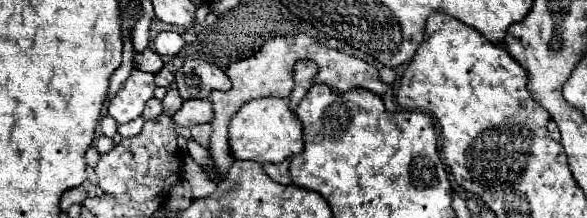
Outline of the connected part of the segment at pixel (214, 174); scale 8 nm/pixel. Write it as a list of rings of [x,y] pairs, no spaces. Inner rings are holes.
[[[304,24],[302,30],[298,32],[284,32],[284,36],[276,36],[276,40],[268,40],[264,48],[252,52],[252,56],[244,56],[244,60],[224,60],[226,62],[226,74],[232,80],[230,92],[212,92],[208,100],[214,106],[214,118],[210,122],[212,132],[210,132],[210,142],[208,142],[208,152],[212,166],[200,166],[202,172],[208,176],[208,180],[216,182],[222,176],[228,174],[228,168],[236,158],[230,156],[230,144],[228,144],[228,126],[234,114],[254,98],[264,98],[264,96],[290,96],[292,92],[292,68],[296,60],[310,60],[318,66],[318,73],[314,78],[315,84],[328,84],[338,92],[346,92],[348,88],[366,88],[376,92],[378,96],[384,96],[392,86],[382,82],[378,78],[378,68],[356,58],[345,54],[340,50],[335,50],[323,45],[320,42],[320,32],[314,30],[310,24]]]

